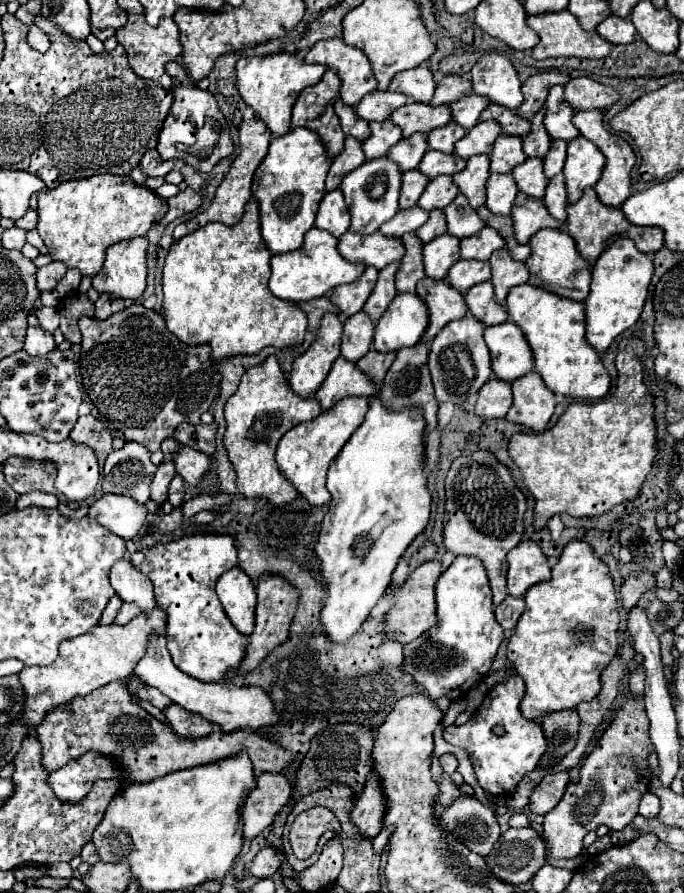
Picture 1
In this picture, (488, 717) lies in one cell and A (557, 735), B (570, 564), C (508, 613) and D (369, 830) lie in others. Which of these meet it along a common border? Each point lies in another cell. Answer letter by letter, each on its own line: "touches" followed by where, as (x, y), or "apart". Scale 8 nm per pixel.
A: touches (543, 735)
B: touches (522, 699)
C: apart
D: apart

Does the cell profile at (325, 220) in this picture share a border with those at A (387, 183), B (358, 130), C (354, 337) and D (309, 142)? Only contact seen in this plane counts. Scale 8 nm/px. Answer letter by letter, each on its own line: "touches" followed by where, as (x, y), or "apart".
A: touches (346, 206)
B: apart
C: apart
D: touches (317, 210)

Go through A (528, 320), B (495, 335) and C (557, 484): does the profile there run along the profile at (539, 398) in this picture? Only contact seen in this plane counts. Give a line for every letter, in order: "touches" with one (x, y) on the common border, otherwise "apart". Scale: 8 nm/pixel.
A: touches (544, 383)
B: touches (522, 375)
C: touches (539, 431)

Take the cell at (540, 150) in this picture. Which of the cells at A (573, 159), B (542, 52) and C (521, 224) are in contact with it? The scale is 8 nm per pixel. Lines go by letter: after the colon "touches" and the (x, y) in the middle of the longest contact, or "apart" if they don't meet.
A: apart
B: apart
C: apart

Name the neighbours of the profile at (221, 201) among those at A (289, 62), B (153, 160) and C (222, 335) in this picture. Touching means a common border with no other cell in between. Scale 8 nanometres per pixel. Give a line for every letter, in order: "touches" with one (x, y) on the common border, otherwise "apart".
A: touches (265, 125)
B: apart
C: touches (224, 223)

